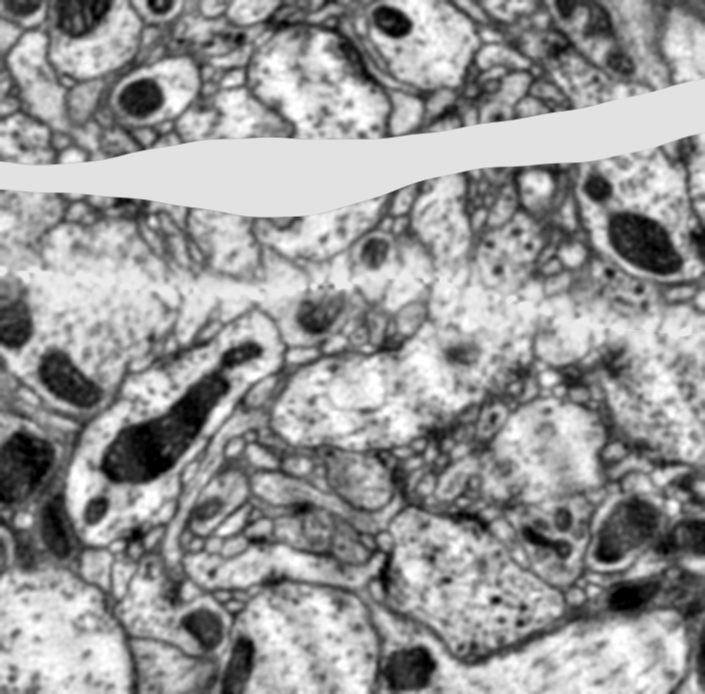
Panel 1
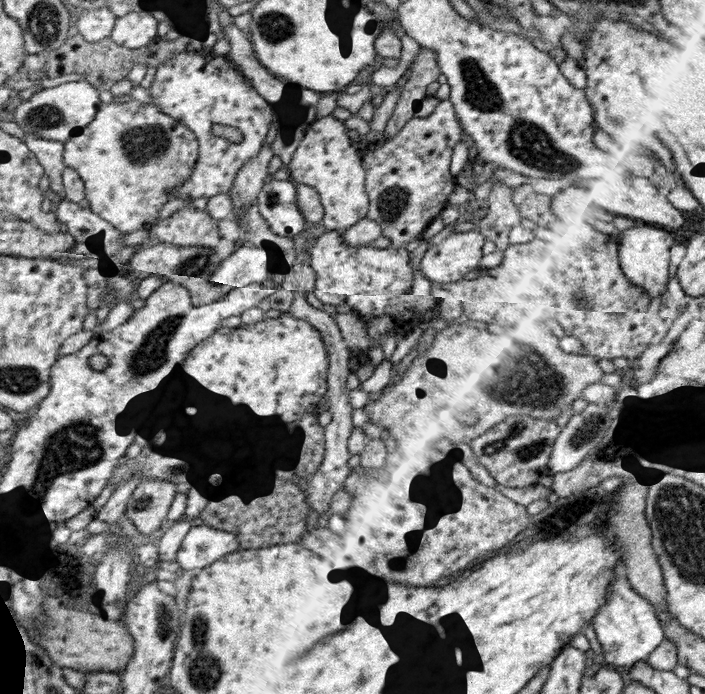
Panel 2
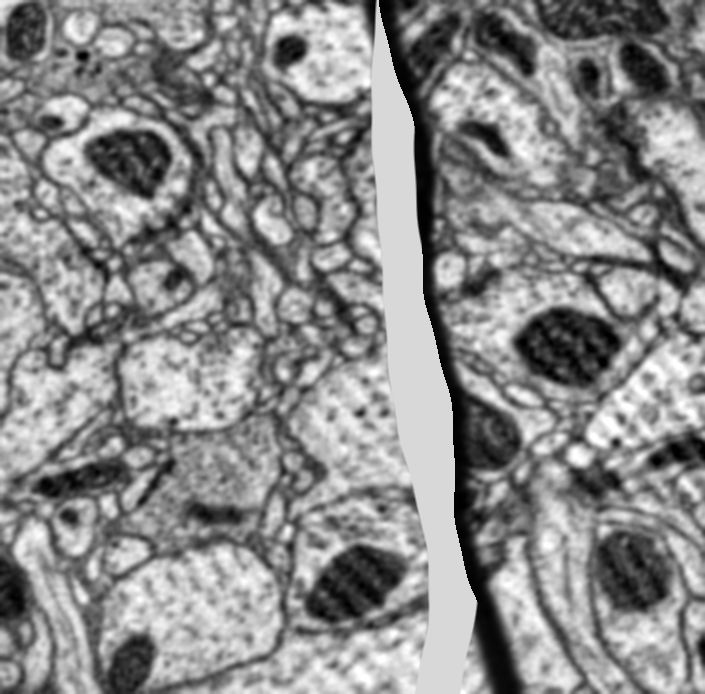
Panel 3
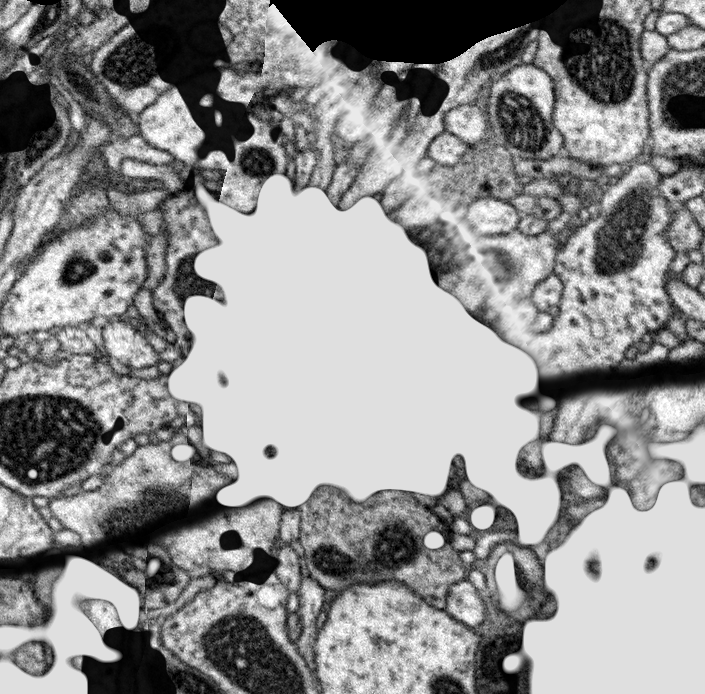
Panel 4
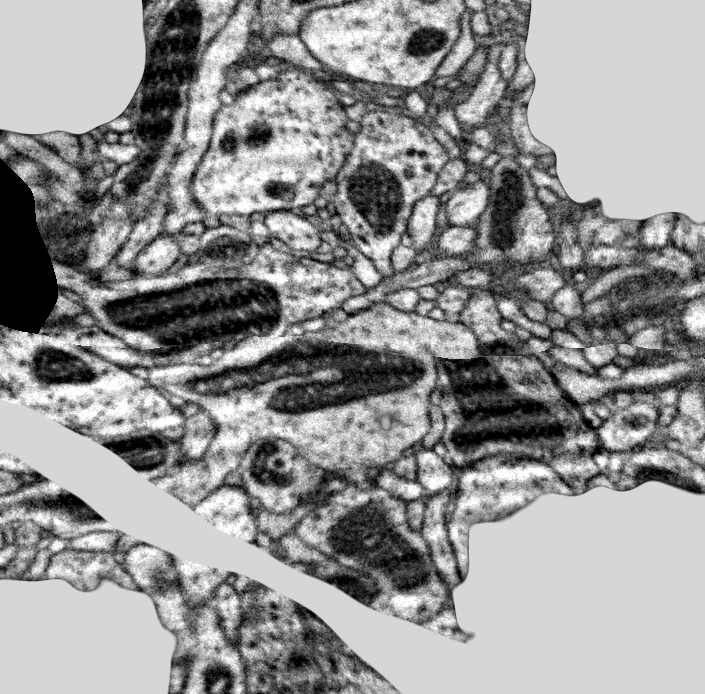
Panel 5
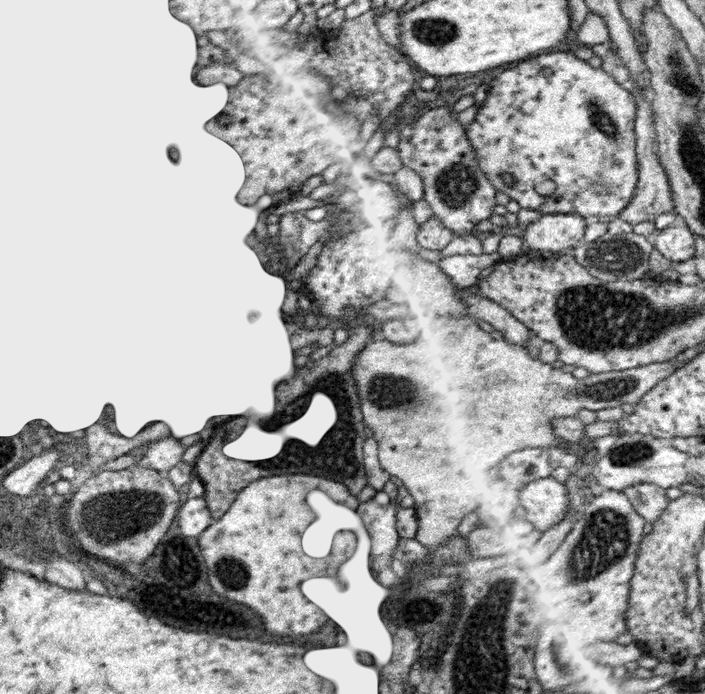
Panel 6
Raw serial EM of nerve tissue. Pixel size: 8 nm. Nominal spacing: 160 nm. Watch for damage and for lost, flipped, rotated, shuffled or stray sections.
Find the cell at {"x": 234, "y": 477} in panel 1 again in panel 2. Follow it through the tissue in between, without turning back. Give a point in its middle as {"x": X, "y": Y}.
{"x": 149, "y": 506}

